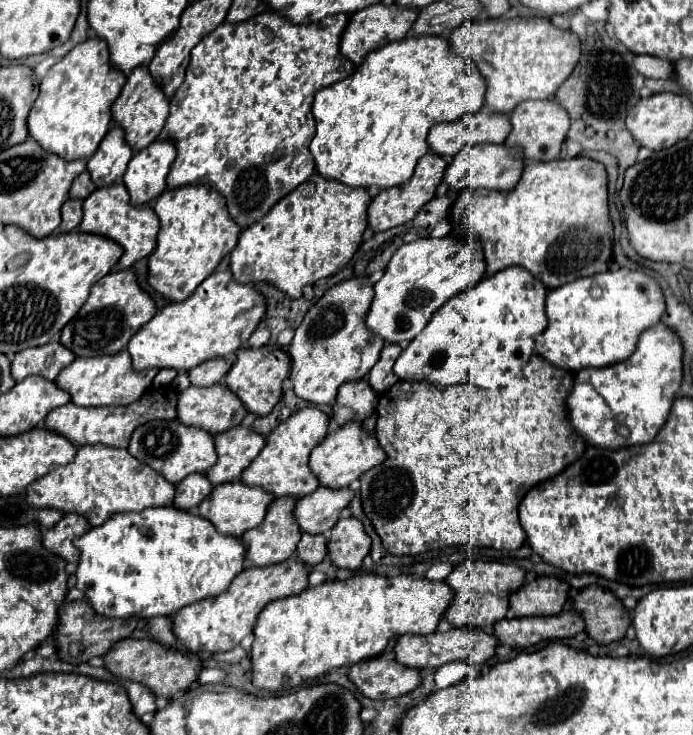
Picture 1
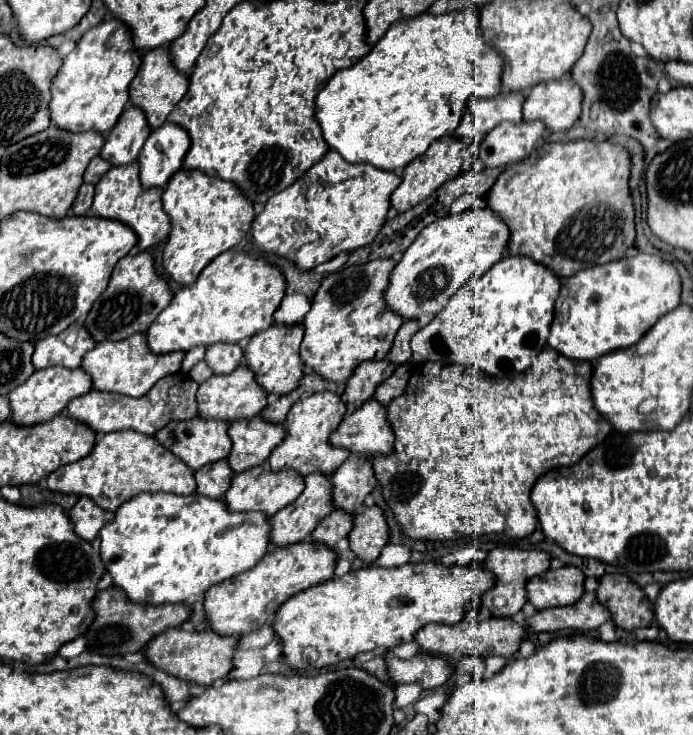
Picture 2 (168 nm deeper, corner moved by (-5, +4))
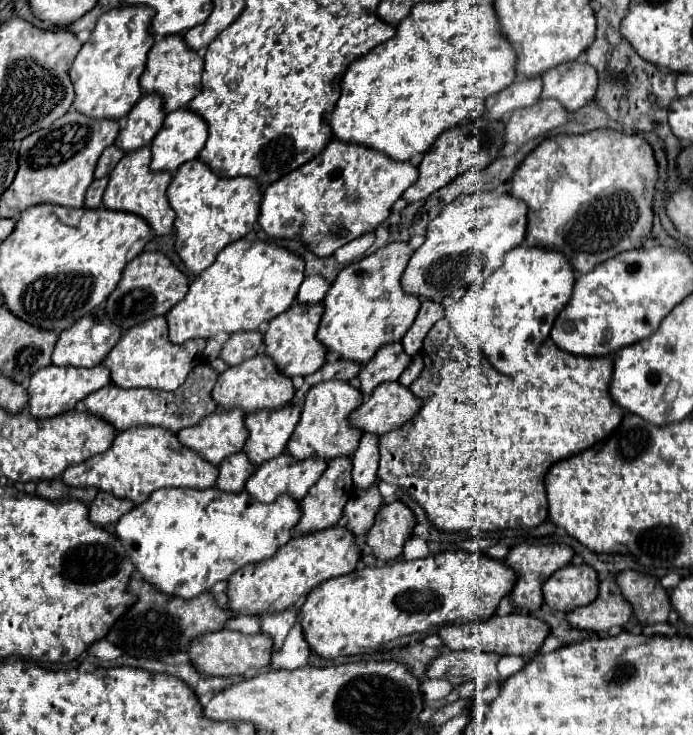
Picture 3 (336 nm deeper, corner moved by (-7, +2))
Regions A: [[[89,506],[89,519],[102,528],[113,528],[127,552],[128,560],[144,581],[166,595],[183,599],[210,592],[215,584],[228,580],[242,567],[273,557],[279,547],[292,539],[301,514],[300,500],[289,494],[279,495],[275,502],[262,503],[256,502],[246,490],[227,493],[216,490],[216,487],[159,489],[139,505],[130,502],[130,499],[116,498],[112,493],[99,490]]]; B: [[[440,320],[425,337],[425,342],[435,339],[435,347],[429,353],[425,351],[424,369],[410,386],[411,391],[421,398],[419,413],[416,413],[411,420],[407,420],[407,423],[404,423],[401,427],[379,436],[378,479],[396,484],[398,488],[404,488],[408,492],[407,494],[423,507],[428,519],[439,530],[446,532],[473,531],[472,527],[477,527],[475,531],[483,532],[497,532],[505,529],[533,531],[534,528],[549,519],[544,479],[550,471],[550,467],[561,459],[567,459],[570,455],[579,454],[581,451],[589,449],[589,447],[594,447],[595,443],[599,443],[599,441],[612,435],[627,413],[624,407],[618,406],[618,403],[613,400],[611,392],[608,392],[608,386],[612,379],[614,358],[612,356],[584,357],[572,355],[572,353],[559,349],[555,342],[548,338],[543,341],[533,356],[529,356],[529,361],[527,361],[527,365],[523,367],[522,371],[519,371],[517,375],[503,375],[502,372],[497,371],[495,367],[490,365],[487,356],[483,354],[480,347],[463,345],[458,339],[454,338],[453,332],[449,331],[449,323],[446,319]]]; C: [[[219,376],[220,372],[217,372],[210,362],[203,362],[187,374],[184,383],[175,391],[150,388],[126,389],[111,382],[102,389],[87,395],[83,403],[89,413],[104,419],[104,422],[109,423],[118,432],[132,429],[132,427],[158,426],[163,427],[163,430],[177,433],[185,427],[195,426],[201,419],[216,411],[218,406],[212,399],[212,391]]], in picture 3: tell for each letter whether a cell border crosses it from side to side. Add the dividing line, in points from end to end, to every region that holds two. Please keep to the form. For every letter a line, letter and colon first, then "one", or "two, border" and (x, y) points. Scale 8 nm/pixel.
A: two, border (136, 505), (124, 515), (113, 527)
B: one
C: one

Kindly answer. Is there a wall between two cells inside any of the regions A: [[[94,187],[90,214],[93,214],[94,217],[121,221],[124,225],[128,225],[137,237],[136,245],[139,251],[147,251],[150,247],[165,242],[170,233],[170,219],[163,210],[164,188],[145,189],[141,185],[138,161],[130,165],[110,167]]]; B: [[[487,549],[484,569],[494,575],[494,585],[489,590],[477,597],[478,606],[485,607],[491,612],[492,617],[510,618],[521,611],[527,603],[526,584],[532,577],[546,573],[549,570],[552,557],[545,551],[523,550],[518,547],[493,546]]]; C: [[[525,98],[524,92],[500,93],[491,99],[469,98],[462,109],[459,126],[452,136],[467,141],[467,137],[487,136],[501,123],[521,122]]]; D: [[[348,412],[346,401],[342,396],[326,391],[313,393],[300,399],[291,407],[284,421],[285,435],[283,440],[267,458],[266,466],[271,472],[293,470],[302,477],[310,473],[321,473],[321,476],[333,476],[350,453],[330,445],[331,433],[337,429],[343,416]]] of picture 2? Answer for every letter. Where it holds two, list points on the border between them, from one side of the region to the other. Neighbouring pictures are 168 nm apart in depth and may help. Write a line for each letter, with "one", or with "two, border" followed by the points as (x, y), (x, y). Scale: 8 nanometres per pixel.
A: one
B: one
C: one
D: one

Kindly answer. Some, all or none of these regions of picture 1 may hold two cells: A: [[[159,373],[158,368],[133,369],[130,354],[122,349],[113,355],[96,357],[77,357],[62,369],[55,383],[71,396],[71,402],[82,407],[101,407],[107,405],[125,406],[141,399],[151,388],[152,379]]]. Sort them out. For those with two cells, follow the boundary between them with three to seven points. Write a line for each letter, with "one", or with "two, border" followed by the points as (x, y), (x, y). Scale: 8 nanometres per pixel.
A: one

